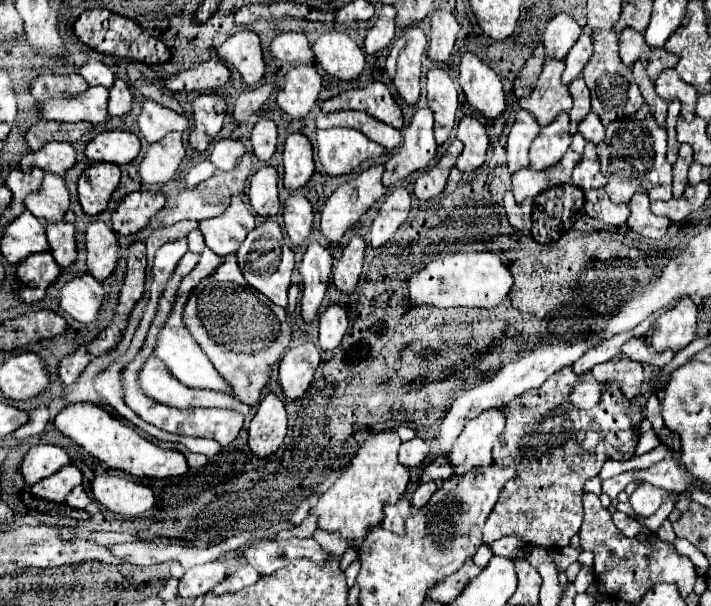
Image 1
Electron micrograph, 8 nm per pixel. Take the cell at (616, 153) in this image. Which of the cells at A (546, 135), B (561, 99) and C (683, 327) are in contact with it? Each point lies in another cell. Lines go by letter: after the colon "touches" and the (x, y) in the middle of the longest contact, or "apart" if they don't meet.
A: apart
B: apart
C: apart

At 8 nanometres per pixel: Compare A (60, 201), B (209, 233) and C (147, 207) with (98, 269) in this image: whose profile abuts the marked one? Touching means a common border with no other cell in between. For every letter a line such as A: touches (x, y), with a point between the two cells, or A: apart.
A: apart
B: apart
C: touches (113, 230)

